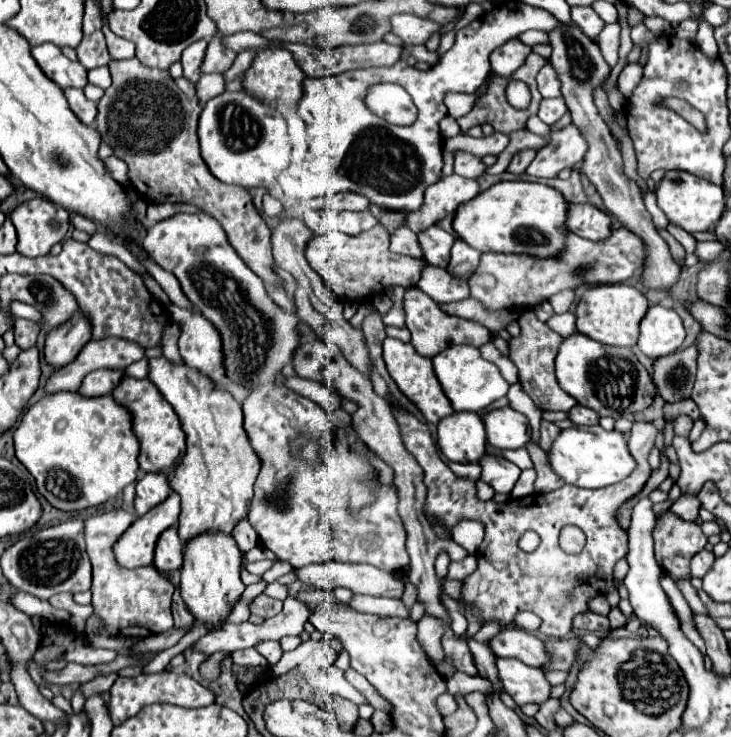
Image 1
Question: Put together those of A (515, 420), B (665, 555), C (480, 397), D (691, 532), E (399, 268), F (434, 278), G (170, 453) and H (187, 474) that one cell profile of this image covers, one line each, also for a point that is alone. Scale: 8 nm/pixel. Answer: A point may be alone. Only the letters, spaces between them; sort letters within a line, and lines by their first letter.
A
B D
C
E
F
G
H

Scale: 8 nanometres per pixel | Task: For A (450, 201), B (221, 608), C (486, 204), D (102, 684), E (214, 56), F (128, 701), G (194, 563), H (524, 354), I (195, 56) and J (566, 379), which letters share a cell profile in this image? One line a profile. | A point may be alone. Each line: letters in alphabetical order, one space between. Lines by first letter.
A
B G
C
D
E
F
H
I
J

